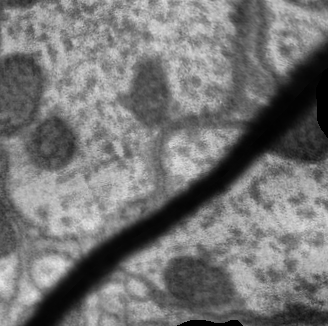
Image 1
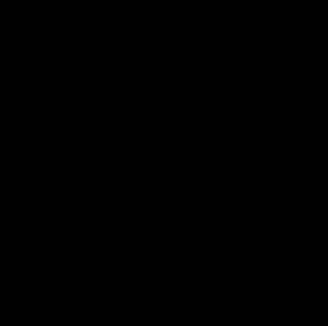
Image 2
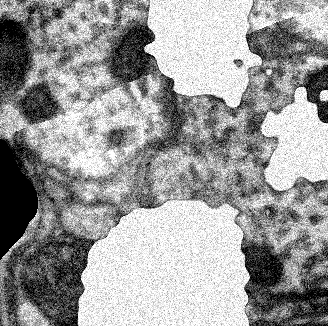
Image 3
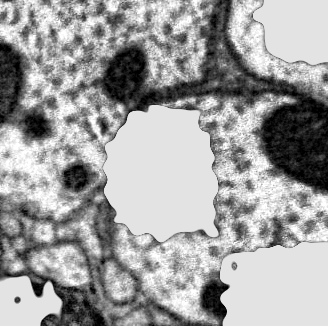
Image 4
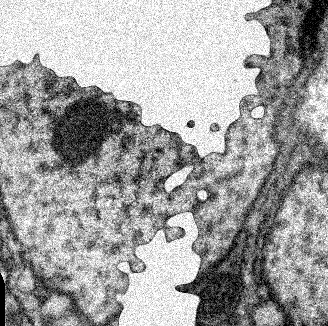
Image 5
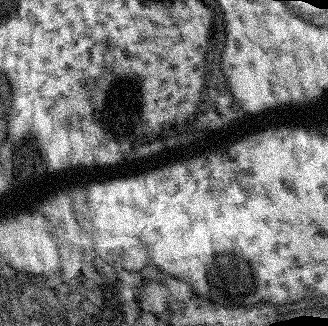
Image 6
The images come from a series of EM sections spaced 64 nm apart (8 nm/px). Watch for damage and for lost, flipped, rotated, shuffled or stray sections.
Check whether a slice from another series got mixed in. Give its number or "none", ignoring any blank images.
5

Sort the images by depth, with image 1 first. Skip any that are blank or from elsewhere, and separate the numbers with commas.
1, 6, 3, 4

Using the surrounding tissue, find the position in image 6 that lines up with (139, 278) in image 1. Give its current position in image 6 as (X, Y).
(178, 278)

